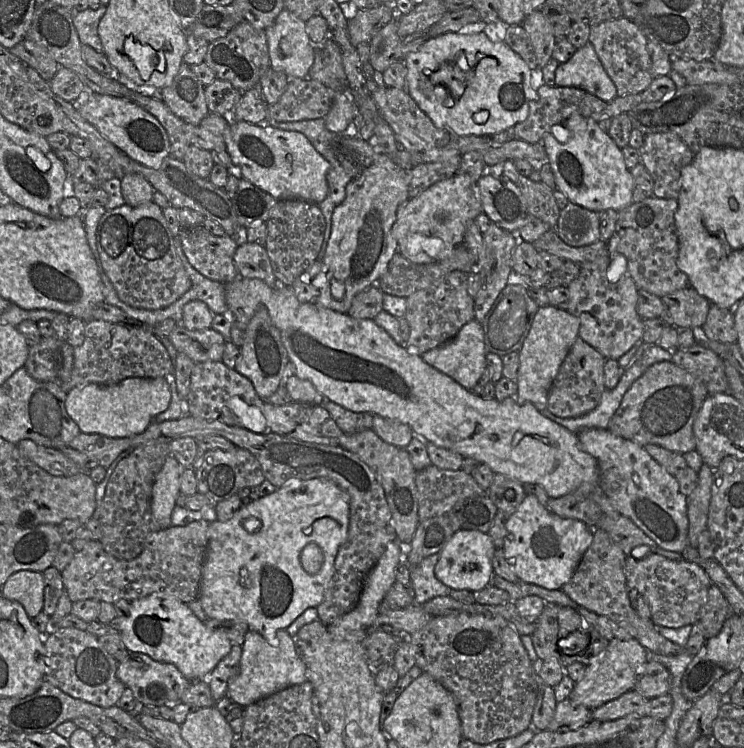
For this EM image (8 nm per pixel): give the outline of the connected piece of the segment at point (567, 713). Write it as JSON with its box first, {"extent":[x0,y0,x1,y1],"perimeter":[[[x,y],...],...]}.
{"extent":[546,699,592,732],"perimeter":[[[570,699],[558,702],[553,720],[546,730],[553,732],[569,732],[577,730],[592,720],[592,710]]]}

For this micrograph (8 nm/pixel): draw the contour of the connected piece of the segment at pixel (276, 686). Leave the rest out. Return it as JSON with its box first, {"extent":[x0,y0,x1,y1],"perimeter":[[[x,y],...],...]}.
{"extent":[226,629,307,707],"perimeter":[[[286,629],[277,632],[274,643],[267,641],[258,632],[248,630],[241,648],[239,671],[228,682],[226,697],[242,707],[307,681],[306,667],[298,650],[297,640]]]}

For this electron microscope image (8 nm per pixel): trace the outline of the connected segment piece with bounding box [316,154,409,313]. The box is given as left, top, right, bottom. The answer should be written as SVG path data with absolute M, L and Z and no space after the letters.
M380 154L372 166L347 184L346 197L332 215L331 234L319 275L320 294L316 302L320 306L347 313L358 293L377 284L398 252L391 229L399 206L408 199L408 172L384 154Z

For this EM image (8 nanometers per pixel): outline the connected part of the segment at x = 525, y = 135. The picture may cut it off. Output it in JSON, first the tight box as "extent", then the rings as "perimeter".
{"extent":[512,76,677,144],"perimeter":[[[669,76],[655,77],[650,86],[638,94],[616,97],[610,102],[605,102],[589,92],[575,87],[548,86],[543,83],[537,88],[538,99],[530,104],[527,118],[517,123],[512,129],[514,138],[526,141],[531,144],[541,143],[544,135],[551,132],[554,125],[561,124],[573,113],[580,114],[599,122],[603,119],[611,119],[622,113],[627,113],[643,102],[660,101],[668,94],[677,90],[676,84]]]}

